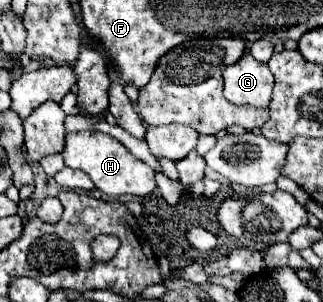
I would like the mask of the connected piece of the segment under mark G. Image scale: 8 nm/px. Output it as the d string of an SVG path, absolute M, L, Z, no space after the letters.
M244 52L236 64L224 68L222 78L224 96L232 104L250 104L256 108L270 104L274 76L268 64L260 64L250 52Z

